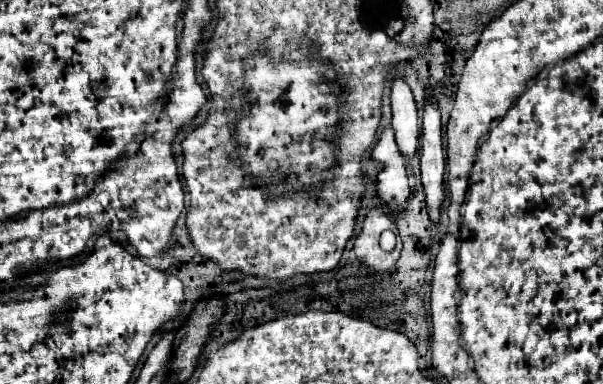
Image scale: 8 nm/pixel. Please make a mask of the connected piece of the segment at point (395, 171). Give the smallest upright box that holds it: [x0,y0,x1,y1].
[372,126,410,208]

